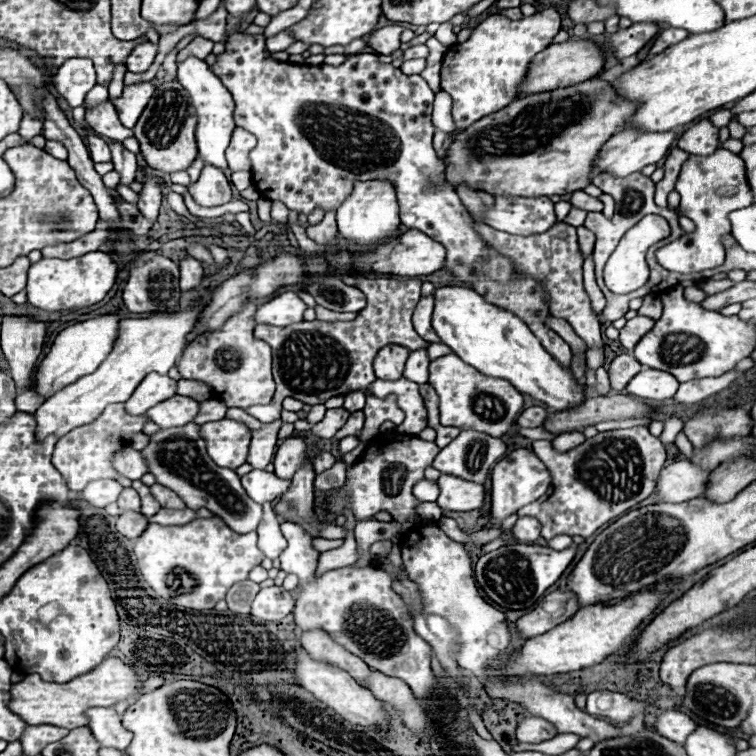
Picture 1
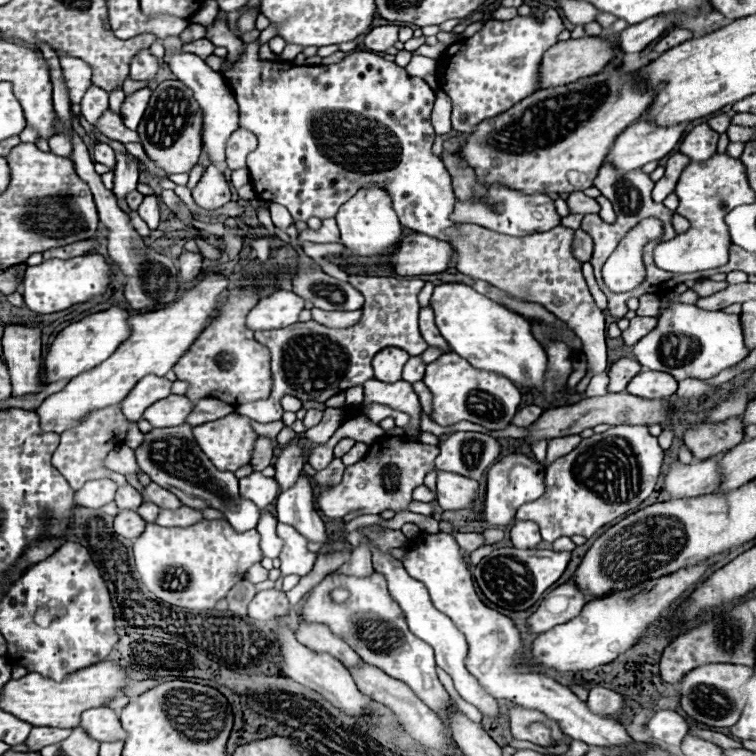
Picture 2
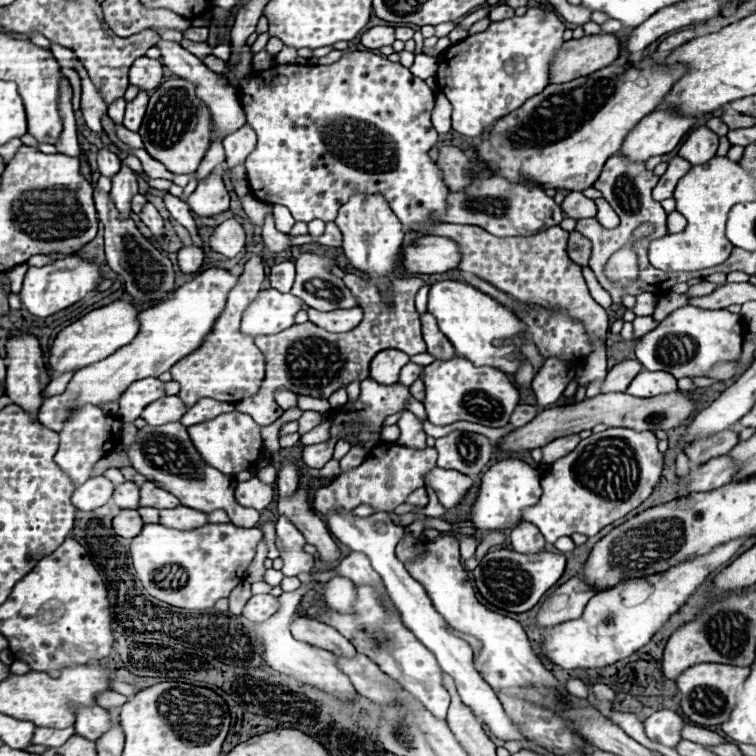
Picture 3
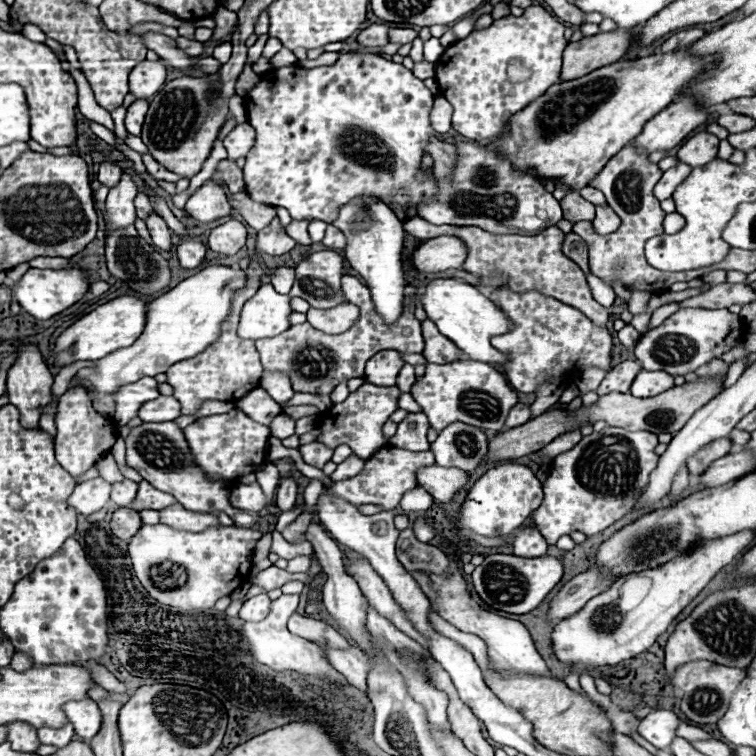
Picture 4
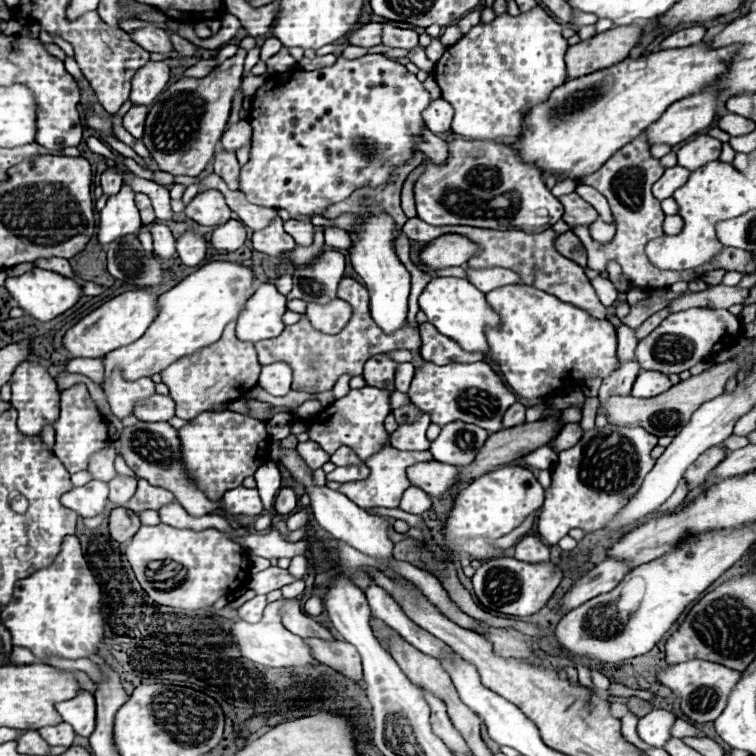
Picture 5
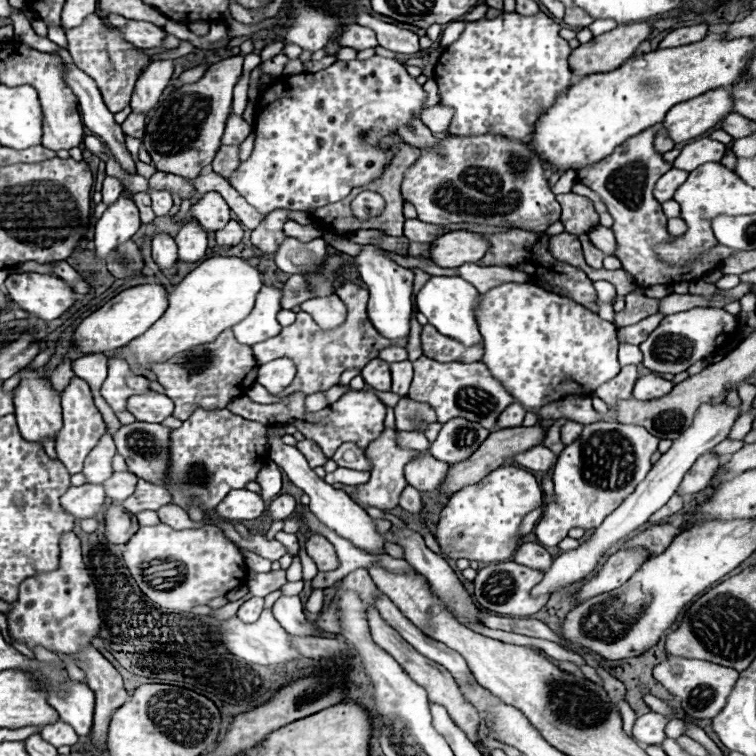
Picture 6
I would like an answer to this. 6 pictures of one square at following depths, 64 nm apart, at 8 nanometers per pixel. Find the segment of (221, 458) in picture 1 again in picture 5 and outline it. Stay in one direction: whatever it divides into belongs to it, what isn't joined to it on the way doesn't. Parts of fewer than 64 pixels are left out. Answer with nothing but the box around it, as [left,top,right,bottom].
[178,410,268,502]

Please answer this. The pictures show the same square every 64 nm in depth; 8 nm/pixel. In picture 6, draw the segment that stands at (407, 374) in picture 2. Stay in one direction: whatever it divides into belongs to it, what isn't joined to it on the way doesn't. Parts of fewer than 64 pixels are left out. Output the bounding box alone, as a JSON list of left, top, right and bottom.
[392,360,412,396]

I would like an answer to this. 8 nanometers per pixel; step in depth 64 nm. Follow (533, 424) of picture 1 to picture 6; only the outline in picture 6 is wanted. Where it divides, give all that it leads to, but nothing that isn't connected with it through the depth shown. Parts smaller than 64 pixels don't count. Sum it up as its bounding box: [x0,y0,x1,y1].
[496,402,526,428]

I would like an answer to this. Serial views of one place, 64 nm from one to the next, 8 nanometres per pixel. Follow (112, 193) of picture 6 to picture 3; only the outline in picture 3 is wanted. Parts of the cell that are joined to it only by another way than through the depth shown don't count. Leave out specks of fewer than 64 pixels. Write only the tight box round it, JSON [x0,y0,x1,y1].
[98,148,120,178]

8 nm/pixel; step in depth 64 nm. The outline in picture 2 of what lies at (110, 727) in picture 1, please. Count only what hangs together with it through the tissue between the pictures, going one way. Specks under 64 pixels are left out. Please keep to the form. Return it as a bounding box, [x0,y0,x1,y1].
[80,706,126,742]

